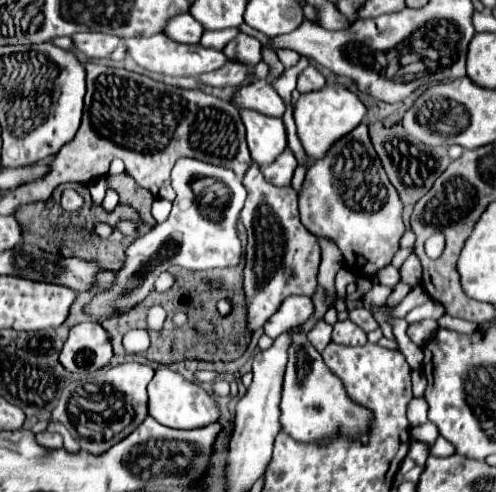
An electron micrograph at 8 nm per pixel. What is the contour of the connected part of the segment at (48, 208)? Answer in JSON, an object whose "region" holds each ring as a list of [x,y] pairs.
{"region":[[[74,184],[74,188],[86,200],[84,208],[78,210],[78,212],[66,212],[60,206],[60,194],[62,194],[64,186],[56,188],[56,192],[52,194],[52,198],[46,200],[46,202],[28,204],[24,208],[18,208],[16,218],[20,220],[20,224],[24,228],[24,242],[36,244],[36,246],[44,248],[46,252],[54,252],[58,256],[76,256],[76,258],[84,258],[84,260],[96,260],[104,270],[118,270],[118,268],[122,268],[124,260],[126,260],[124,252],[134,242],[134,238],[122,238],[122,234],[116,228],[114,228],[114,232],[108,238],[100,238],[94,232],[94,224],[96,222],[104,222],[104,224],[112,226],[114,222],[126,218],[126,210],[130,212],[132,208],[128,208],[128,206],[116,206],[116,210],[108,214],[108,212],[104,212],[102,206],[94,206],[92,204],[92,198],[90,198],[90,192],[88,192],[86,186]]]}

